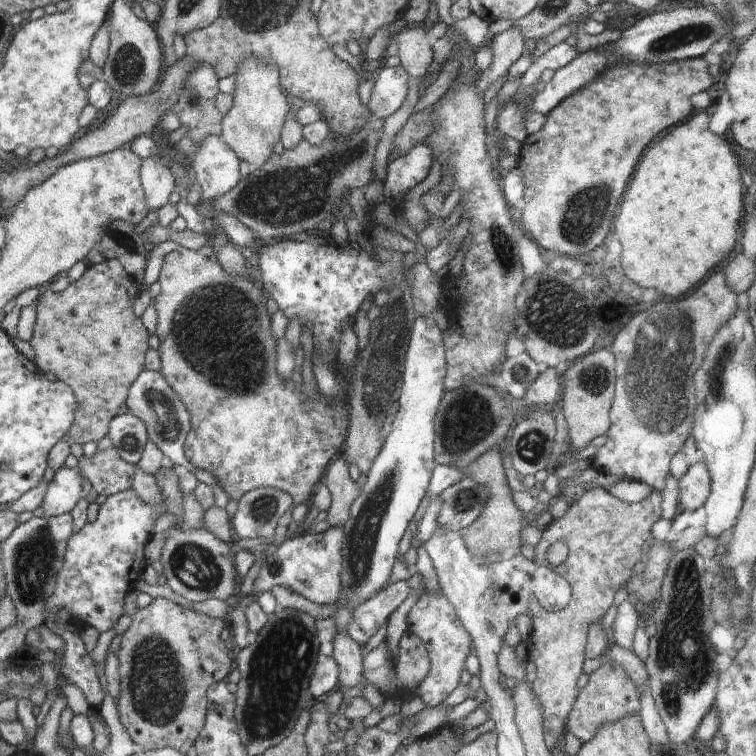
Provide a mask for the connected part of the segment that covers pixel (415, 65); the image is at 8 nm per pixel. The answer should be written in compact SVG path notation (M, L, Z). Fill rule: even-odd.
M406 27L393 39L398 44L397 54L401 65L410 78L420 79L429 72L433 62L433 48L428 37L422 27Z

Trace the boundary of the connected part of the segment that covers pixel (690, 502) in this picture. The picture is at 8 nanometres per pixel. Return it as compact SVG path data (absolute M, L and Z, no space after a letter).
M704 461L689 466L679 480L679 502L681 510L696 510L705 502L711 491L711 474Z

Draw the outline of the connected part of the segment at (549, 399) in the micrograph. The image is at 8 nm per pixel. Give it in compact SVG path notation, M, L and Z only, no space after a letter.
M547 367L544 372L526 389L523 399L527 402L527 407L544 406L544 404L555 405L560 401L562 384L560 374L555 368Z

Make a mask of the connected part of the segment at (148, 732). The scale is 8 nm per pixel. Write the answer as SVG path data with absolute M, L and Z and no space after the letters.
M157 597L145 608L139 608L133 614L132 623L123 633L121 647L117 650L118 674L120 679L119 695L117 698L117 711L120 722L124 725L130 738L137 744L138 748L144 751L152 749L163 749L170 747L186 755L186 752L192 748L196 737L200 734L205 723L205 714L207 711L206 691L211 684L226 680L226 675L235 667L234 659L228 657L226 643L220 639L220 632L228 625L222 618L212 618L205 614L185 609L164 597Z

